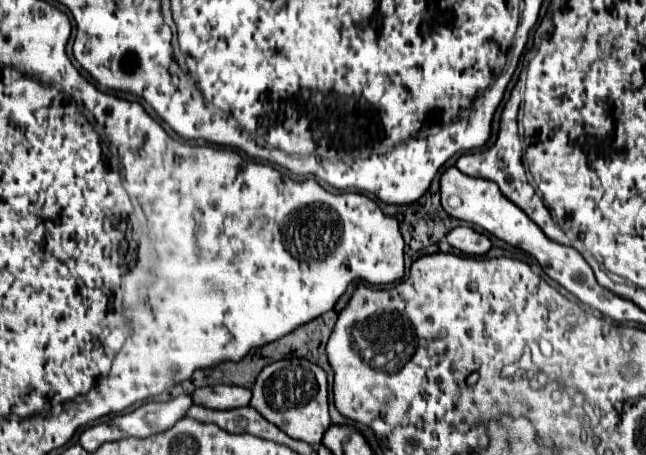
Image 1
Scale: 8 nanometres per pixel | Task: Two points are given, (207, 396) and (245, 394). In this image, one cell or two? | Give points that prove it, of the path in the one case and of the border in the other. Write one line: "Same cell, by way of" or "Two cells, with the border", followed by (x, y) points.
Same cell, by way of (208, 397)

